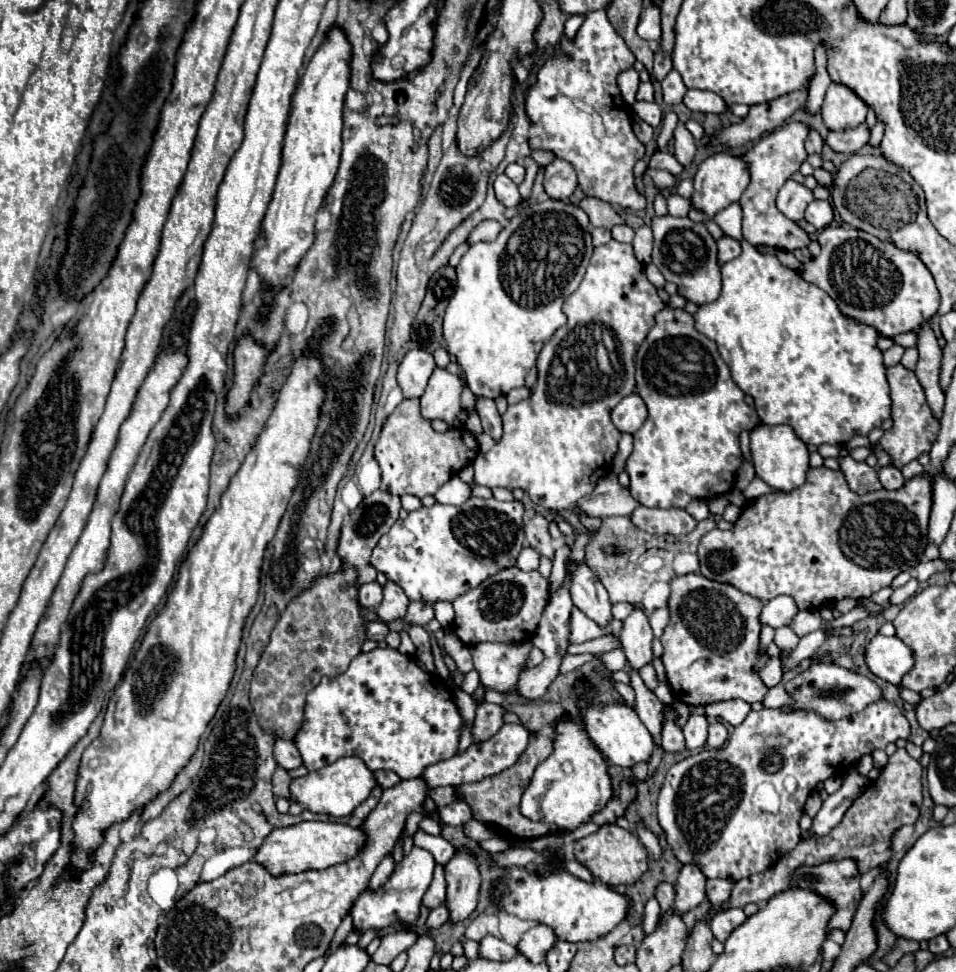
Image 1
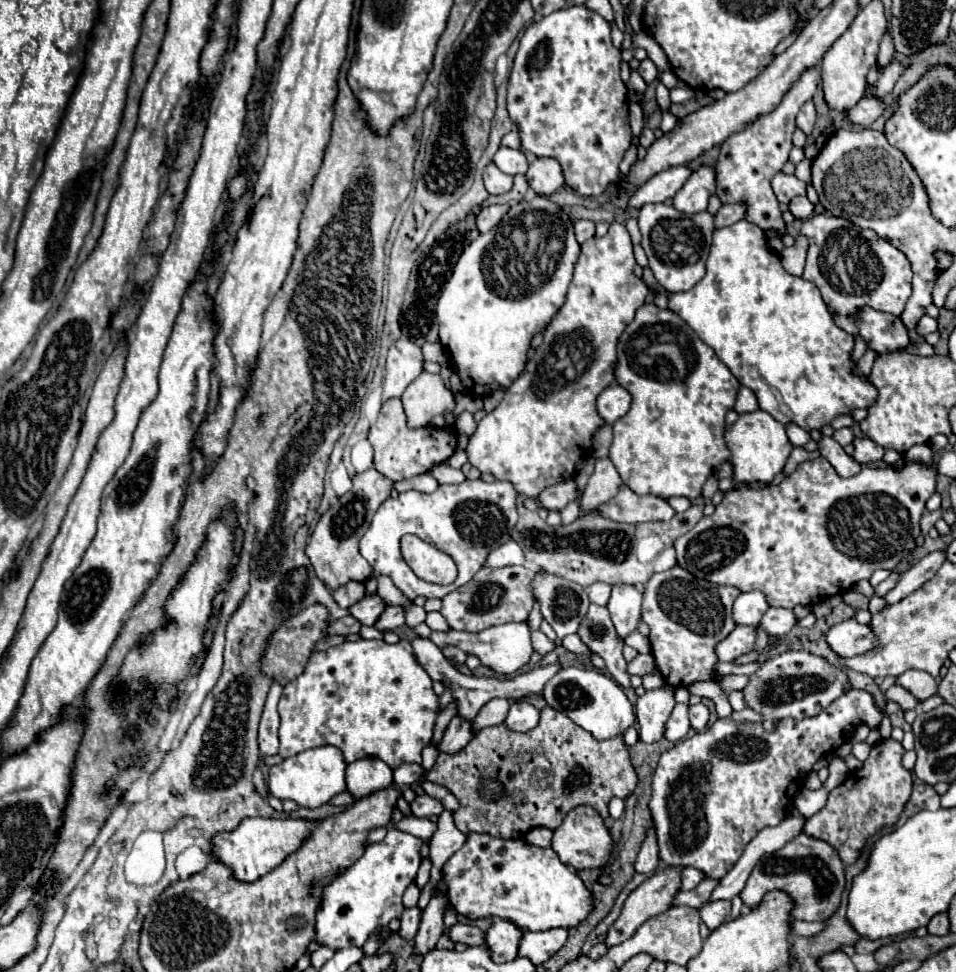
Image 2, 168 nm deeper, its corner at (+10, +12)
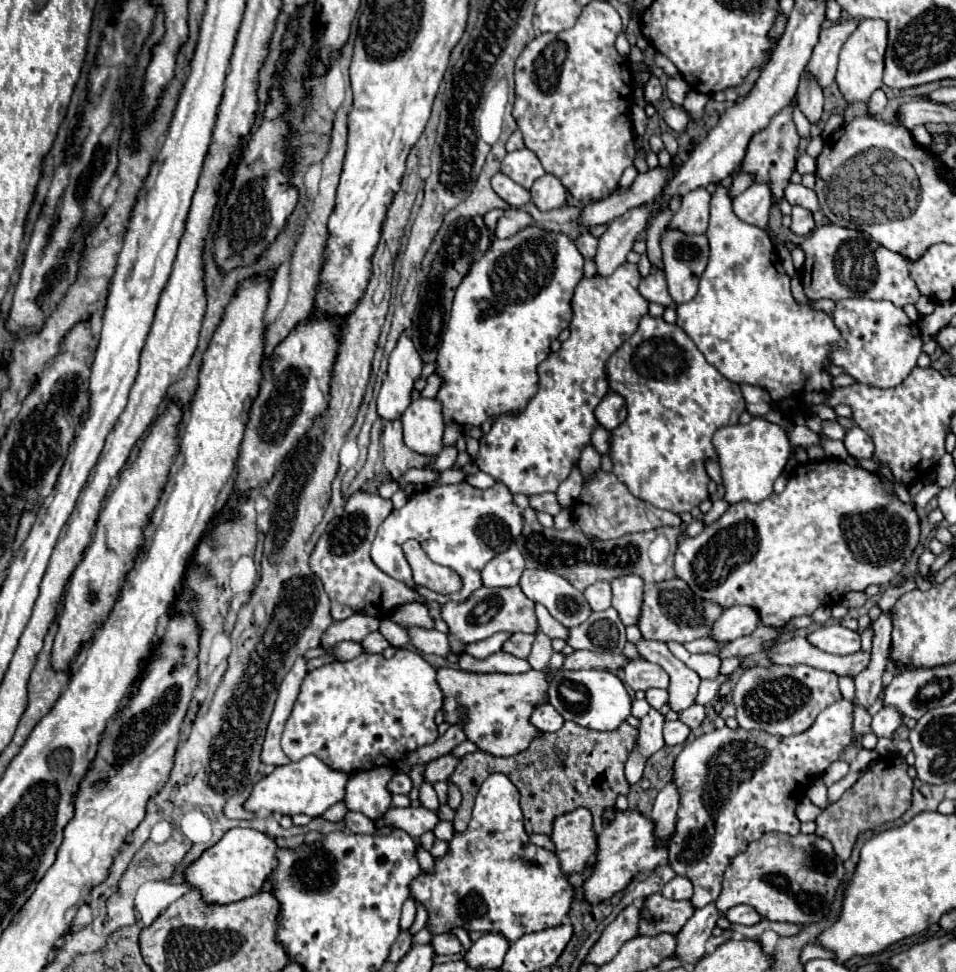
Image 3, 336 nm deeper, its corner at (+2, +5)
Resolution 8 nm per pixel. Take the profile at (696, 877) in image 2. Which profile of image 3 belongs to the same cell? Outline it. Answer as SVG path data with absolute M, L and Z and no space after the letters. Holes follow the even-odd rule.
M674 877L664 889L662 889L662 895L666 899L692 899L694 895L694 885L690 879L686 877Z

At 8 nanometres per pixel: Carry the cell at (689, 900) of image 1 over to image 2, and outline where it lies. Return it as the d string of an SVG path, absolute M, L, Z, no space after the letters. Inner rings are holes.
M670 868L644 880L624 902L618 920L608 928L606 946L614 946L630 938L636 928L652 916L666 912L672 906L676 892L680 892L682 868Z

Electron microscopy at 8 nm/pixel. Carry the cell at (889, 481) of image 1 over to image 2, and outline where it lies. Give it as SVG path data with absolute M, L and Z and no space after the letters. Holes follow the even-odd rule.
M854 438L852 444L854 444L854 460L860 464L882 460L884 456L884 448L880 448L878 444L872 444L872 440L868 438Z

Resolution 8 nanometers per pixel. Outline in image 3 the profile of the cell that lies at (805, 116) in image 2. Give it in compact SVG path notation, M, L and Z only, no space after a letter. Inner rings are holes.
M802 75L800 87L798 87L798 107L806 115L810 123L818 123L822 117L822 107L824 107L824 97L822 89L812 83L808 75Z

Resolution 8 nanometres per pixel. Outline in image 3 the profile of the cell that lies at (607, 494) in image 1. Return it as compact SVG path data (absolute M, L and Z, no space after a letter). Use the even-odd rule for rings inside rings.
M540 493L540 495L532 495L530 497L530 507L534 507L536 511L546 511L550 515L558 515L560 513L560 503L556 499L556 493Z

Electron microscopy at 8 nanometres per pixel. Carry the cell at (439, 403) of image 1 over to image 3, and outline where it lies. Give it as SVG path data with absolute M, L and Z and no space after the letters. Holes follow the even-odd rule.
M418 397L402 415L404 443L416 453L438 455L442 451L444 417L438 399Z

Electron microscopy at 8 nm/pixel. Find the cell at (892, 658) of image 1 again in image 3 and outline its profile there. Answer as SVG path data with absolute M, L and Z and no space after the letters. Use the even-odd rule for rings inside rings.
M838 623L830 625L828 629L826 625L816 629L814 633L808 635L808 641L814 647L820 647L822 651L834 653L834 655L850 655L850 653L860 651L860 635Z

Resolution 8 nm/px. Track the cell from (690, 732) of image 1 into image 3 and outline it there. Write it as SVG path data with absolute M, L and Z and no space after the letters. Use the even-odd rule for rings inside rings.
M680 719L668 721L668 723L664 725L664 741L666 741L666 745L670 745L670 747L674 747L674 745L684 745L686 739L688 739L688 735L690 735L690 729L688 729L688 725L684 725Z

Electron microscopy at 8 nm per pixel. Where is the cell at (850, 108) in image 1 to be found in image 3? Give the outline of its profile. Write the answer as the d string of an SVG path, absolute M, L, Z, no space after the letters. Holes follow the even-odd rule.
M862 19L856 31L848 37L840 51L836 83L844 99L852 103L868 101L872 91L882 87L882 71L884 71L884 53L888 45L888 23L884 19Z

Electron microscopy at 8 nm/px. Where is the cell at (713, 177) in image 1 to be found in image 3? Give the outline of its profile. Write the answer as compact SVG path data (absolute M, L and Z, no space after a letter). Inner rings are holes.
M696 189L690 191L688 195L682 197L682 205L678 213L672 217L670 225L678 227L686 233L704 233L708 229L710 221L710 199L712 195L706 189Z

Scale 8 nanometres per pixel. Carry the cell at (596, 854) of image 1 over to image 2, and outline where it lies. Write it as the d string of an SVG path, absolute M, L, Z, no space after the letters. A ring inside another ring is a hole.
M576 806L568 816L564 816L560 828L554 830L552 836L552 848L558 854L560 862L566 866L572 866L574 870L586 870L586 868L600 868L608 862L610 850L612 850L612 838L604 826L604 820L600 814L590 806Z

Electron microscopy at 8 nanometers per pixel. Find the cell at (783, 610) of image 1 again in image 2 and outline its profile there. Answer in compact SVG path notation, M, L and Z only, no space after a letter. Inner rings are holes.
M744 592L734 602L732 620L736 626L756 626L766 610L768 604L762 592Z

